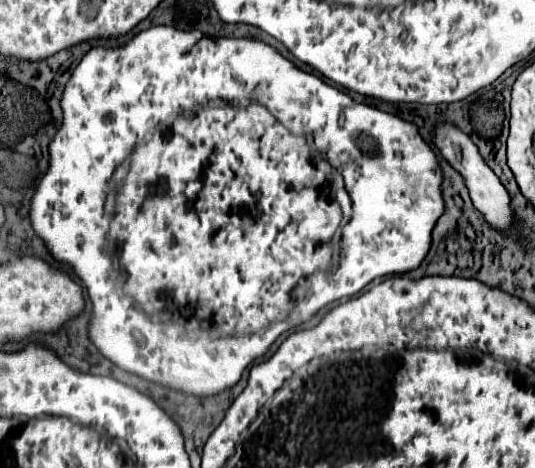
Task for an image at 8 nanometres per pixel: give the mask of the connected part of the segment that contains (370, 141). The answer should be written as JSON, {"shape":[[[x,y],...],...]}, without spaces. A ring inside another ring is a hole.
{"shape":[[[170,25],[150,27],[138,33],[124,47],[90,49],[84,55],[84,59],[78,63],[78,67],[72,71],[72,77],[68,79],[64,87],[60,107],[62,107],[64,119],[48,145],[48,169],[30,199],[30,211],[28,211],[30,225],[34,233],[44,241],[48,253],[58,263],[70,265],[74,273],[82,279],[82,283],[86,285],[86,291],[92,303],[88,339],[94,343],[98,353],[104,355],[108,361],[112,361],[116,367],[132,375],[138,375],[146,381],[180,391],[188,397],[204,399],[234,387],[238,379],[242,377],[242,371],[254,359],[262,357],[282,333],[302,325],[332,301],[356,295],[362,287],[366,287],[376,277],[400,275],[420,267],[420,263],[424,261],[432,245],[432,229],[436,221],[440,219],[440,215],[444,213],[444,199],[442,199],[444,173],[436,153],[420,137],[418,127],[414,123],[408,123],[394,114],[384,113],[370,105],[352,101],[348,93],[338,91],[336,87],[326,85],[320,77],[298,69],[292,61],[284,59],[274,47],[258,39],[210,37],[210,35],[202,35],[196,29],[182,31]],[[214,99],[224,99],[228,103],[228,105],[214,107],[216,117],[190,117],[192,115],[190,111],[196,109],[196,105],[206,105],[208,101],[214,101]],[[124,157],[130,157],[130,167],[123,162]],[[331,167],[336,167],[342,173],[344,184],[334,184],[331,180]],[[120,181],[122,181],[122,189],[116,191],[116,199],[114,199],[114,194],[108,192],[114,192],[115,184]],[[124,271],[134,273],[134,279],[150,279],[150,281],[156,279],[158,283],[156,287],[162,289],[163,294],[165,291],[176,291],[174,301],[178,303],[180,315],[186,319],[186,325],[190,323],[190,331],[194,331],[194,337],[190,337],[184,331],[182,323],[178,323],[178,317],[180,317],[178,313],[173,313],[172,323],[154,325],[150,321],[150,317],[153,319],[152,313],[142,313],[140,309],[132,309],[132,301],[124,297],[126,293],[126,279],[122,275]],[[188,311],[192,315],[194,313],[204,315],[208,321],[188,319],[186,317]]]}

